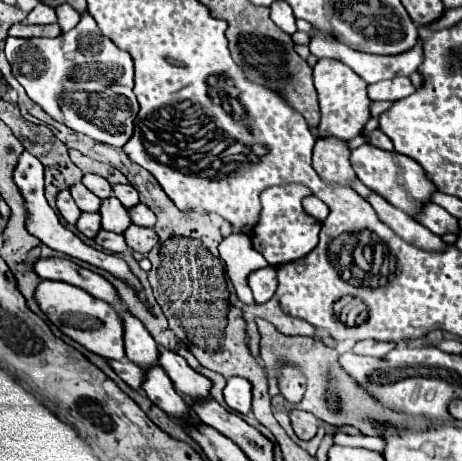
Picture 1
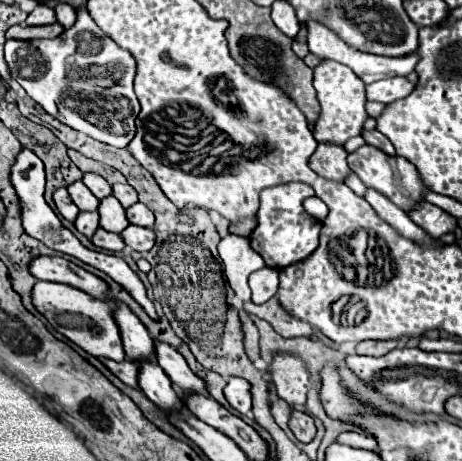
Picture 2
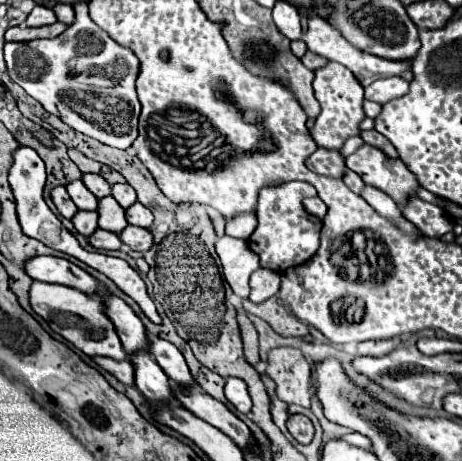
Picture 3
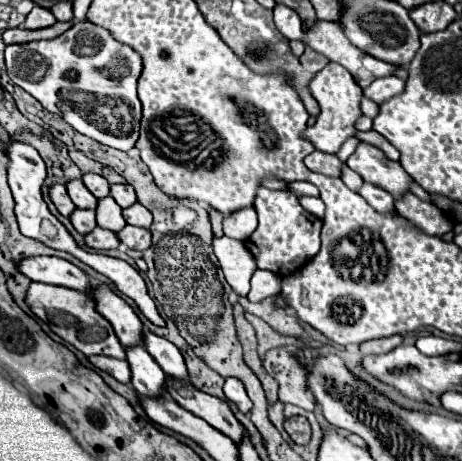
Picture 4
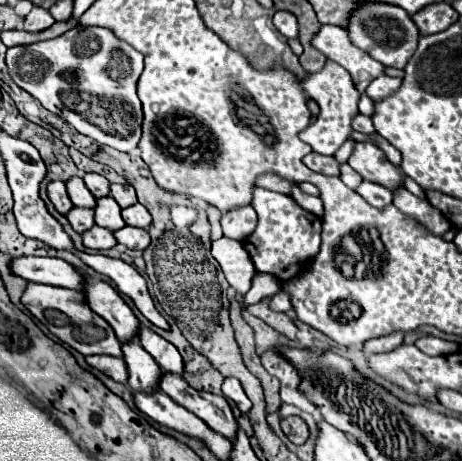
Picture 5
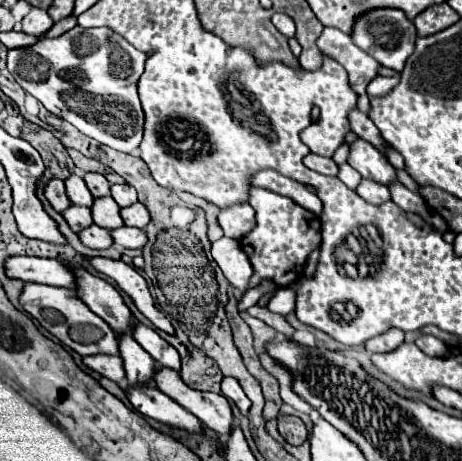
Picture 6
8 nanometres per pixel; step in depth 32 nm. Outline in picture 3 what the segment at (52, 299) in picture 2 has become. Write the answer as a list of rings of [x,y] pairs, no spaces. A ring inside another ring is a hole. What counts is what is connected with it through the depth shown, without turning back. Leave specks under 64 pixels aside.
[[[34,282],[30,288],[30,306],[40,318],[44,318],[48,322],[48,326],[56,334],[60,334],[64,340],[74,344],[86,356],[108,356],[114,360],[126,360],[128,354],[124,352],[120,338],[116,336],[114,324],[102,312],[104,306],[96,296],[88,296],[80,290],[60,286],[60,284]],[[74,318],[80,318],[80,320],[74,320]]]

